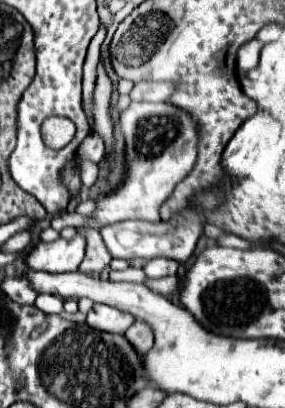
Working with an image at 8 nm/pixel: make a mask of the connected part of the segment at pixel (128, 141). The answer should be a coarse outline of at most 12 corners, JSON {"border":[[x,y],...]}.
{"border":[[171,104],[119,118],[127,174],[85,228],[159,220],[191,172],[197,126]]}

